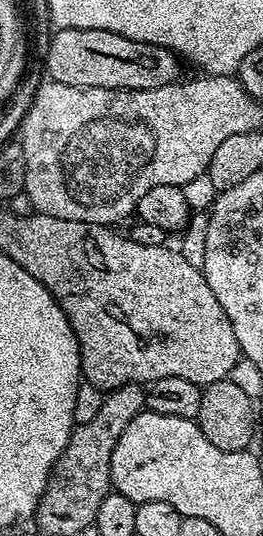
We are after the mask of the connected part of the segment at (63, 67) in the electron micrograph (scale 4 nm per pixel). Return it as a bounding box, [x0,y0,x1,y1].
[43,28,182,90]

